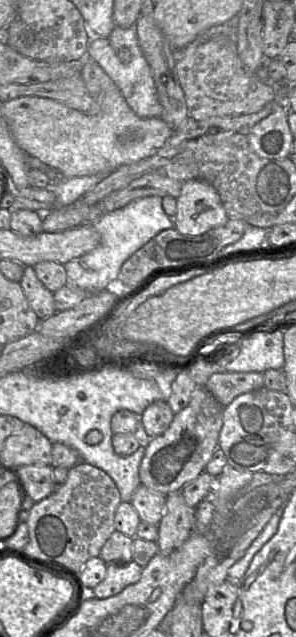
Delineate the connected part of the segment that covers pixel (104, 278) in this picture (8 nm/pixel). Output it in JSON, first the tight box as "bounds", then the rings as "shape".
{"bounds":[63,196,175,293],"shape":[[[148,196],[103,214],[93,222],[93,226],[100,235],[99,245],[87,254],[63,264],[67,274],[65,286],[77,287],[88,293],[102,291],[110,282],[116,283],[124,262],[159,232],[174,228],[175,223],[174,217],[169,217],[165,213],[162,198]]]}

